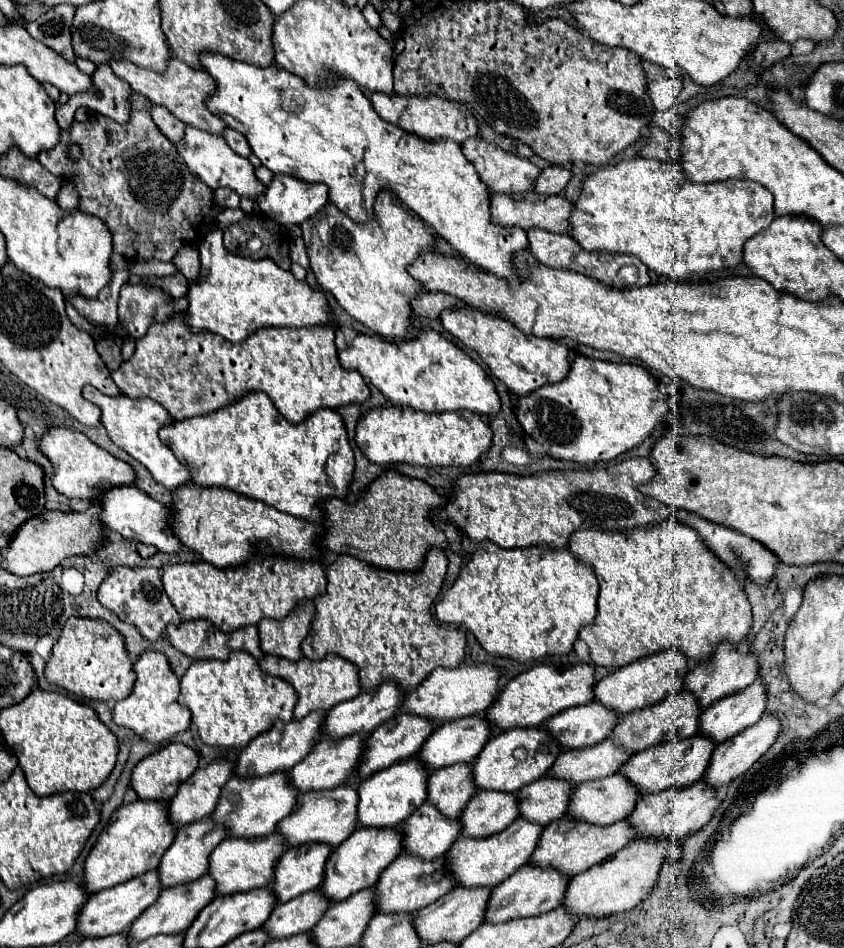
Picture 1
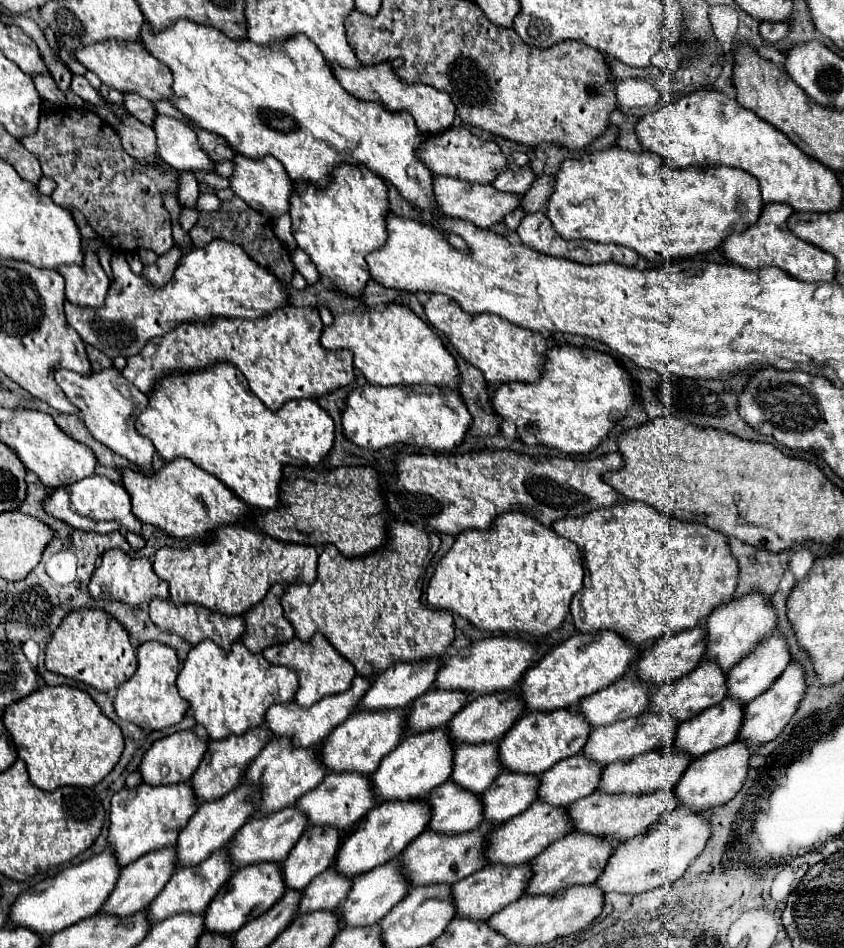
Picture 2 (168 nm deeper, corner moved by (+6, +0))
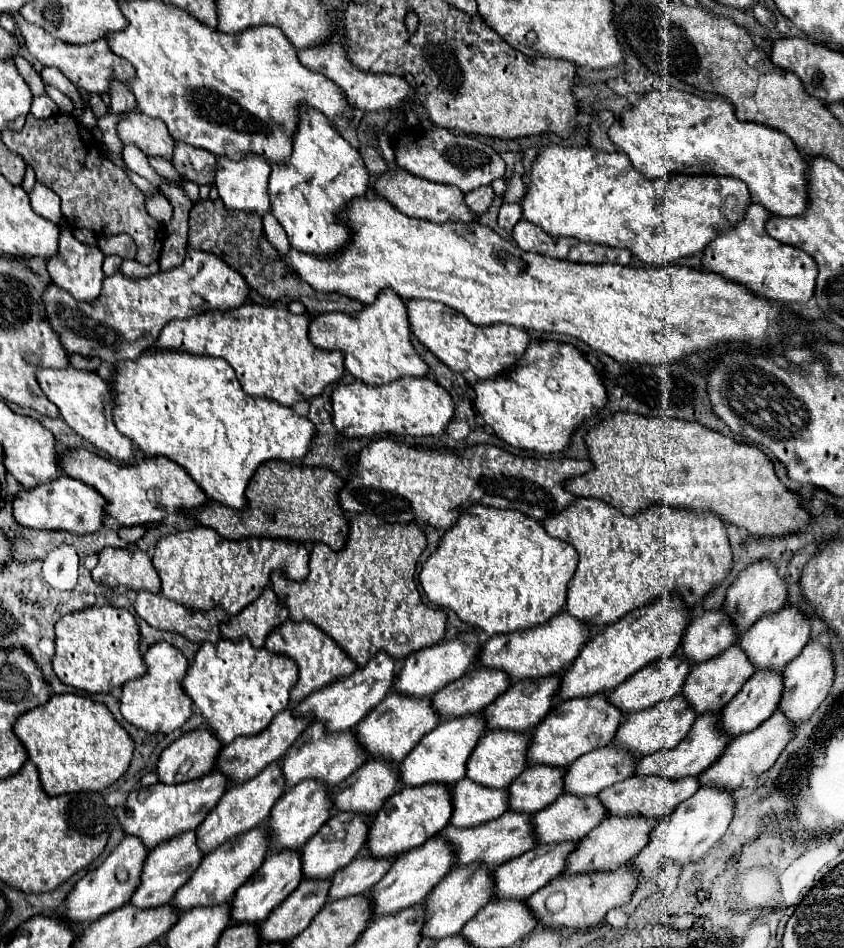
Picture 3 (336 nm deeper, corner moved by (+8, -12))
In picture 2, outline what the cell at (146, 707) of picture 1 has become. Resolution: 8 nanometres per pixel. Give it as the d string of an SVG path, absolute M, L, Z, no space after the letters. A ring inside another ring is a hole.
M145 642L137 648L137 672L123 686L119 686L113 700L115 712L121 720L133 722L143 730L163 730L183 720L189 704L177 694L175 678L179 672L179 660L173 648L159 642Z

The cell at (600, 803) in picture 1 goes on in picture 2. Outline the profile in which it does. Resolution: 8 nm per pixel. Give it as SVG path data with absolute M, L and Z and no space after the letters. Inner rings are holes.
M657 748L645 754L639 754L627 762L615 762L609 764L603 774L601 774L601 782L597 786L597 792L603 794L633 794L633 796L641 796L641 794L651 794L659 788L671 788L675 786L675 782L679 782L683 770L689 766L689 758L685 758L683 754L679 754L677 750L671 748Z

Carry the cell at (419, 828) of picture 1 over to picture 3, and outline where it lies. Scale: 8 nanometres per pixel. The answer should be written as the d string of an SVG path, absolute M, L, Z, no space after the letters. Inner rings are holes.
M463 778L455 786L451 786L451 794L451 824L457 828L479 826L483 822L499 818L509 810L509 802L505 802L505 790L485 790L485 786L469 782L469 778Z

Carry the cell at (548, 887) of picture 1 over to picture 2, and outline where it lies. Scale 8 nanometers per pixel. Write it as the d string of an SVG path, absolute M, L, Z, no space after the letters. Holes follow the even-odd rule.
M567 834L565 838L553 842L547 850L543 850L539 856L535 856L529 862L531 878L525 886L523 896L557 894L557 892L563 892L571 886L593 884L595 878L603 872L613 850L615 850L615 844L611 840L595 838L595 836L589 836L589 834Z

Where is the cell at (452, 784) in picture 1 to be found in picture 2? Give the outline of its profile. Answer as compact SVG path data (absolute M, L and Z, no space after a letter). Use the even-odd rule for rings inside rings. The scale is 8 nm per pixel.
M463 744L455 748L449 780L463 790L479 796L499 774L501 766L497 762L497 744Z

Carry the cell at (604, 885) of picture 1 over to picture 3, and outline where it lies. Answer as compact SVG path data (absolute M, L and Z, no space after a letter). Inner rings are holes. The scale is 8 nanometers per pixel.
M701 786L691 798L681 802L677 810L663 822L659 822L653 832L649 844L637 854L633 868L641 872L641 880L651 880L651 876L667 864L689 864L701 860L709 848L725 834L735 814L735 800L729 790L721 790L721 786Z

